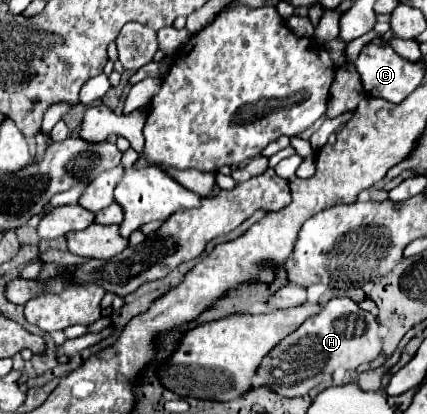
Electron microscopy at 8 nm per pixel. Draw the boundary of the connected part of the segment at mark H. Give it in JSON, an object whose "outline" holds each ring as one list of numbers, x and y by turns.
{"outline":[[331,298,321,308,319,314,315,314,313,318,307,318,307,322,299,326,299,330,291,332,287,338,283,338,283,342,279,342,279,346,275,346,275,350,271,350,271,354,267,354,267,358,259,364,257,382,263,380,263,384,271,388,273,392,277,392,279,396,291,396,291,398,305,396,311,388,315,388,323,380,329,380,337,368,357,370,361,364,373,362,381,354,381,338,377,336,377,330,379,330,377,318,361,310,357,302,353,302,351,298]]}

